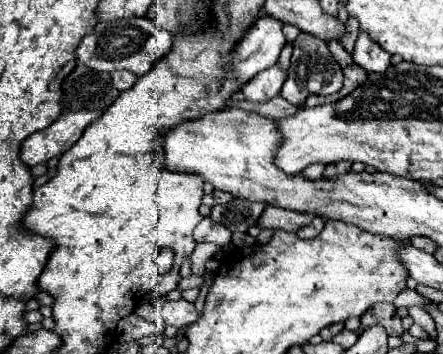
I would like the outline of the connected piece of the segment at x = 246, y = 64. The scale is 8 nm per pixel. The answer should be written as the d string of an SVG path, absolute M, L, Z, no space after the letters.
M261 16L233 50L233 68L241 84L249 82L261 70L273 66L285 46L283 22L273 16Z

